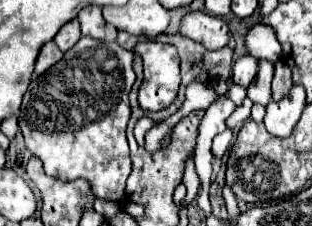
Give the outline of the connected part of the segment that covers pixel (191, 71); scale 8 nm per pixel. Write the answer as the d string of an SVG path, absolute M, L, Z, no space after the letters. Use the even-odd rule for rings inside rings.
M161 34L155 40L159 42L169 42L179 50L179 58L181 58L181 86L179 86L179 94L173 100L173 104L161 112L151 112L149 118L153 120L163 120L169 118L173 112L179 110L179 106L185 100L185 88L197 78L201 76L205 82L213 82L217 78L227 78L229 70L231 70L231 62L233 62L233 50L229 46L209 52L205 50L201 44L181 36L181 34Z

